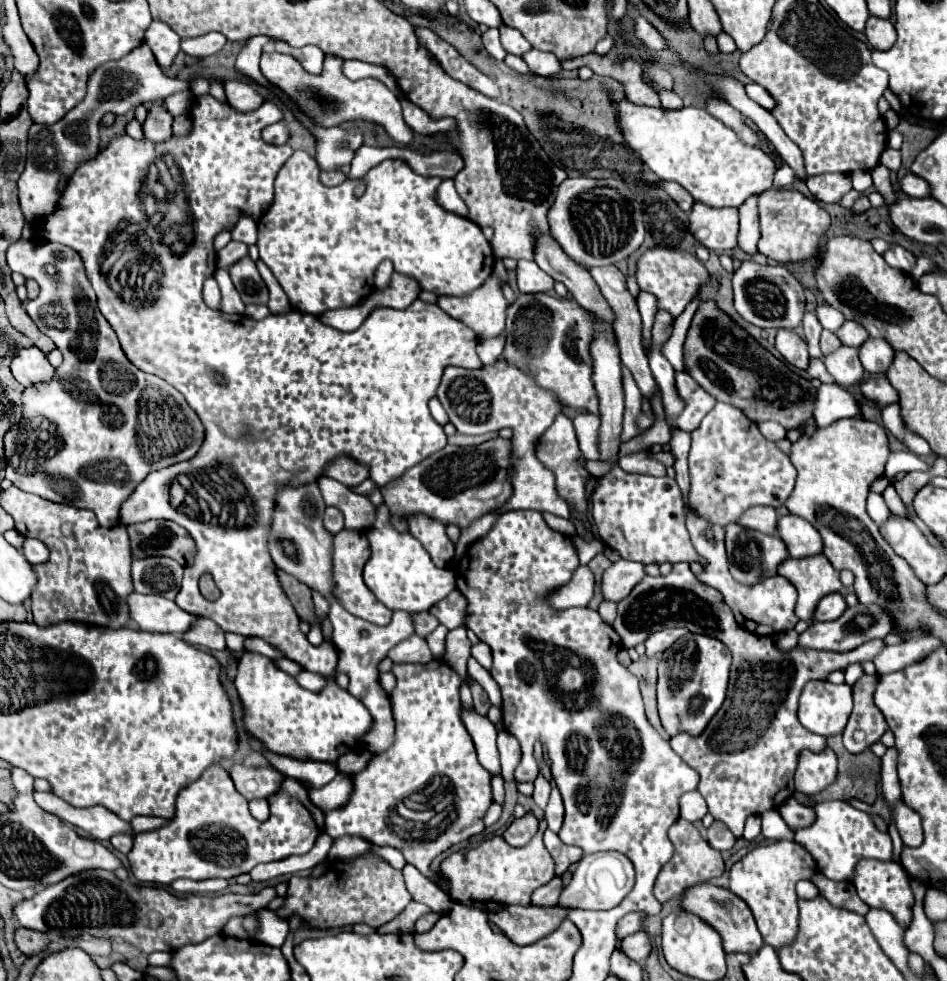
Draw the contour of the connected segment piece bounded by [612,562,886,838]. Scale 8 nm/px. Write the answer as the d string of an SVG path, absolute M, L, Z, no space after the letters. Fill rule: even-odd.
M686 562L674 564L668 576L644 576L618 604L618 616L612 624L626 648L634 648L646 642L656 630L672 626L714 636L732 650L728 702L722 704L702 734L678 734L670 742L674 752L700 774L698 792L704 796L712 816L722 820L728 828L734 828L734 836L740 838L750 814L774 810L794 794L798 754L802 750L824 750L828 746L824 736L804 730L798 722L798 698L806 682L826 680L830 672L844 670L852 662L872 660L886 642L864 642L852 652L810 648L780 652L770 638L760 638L738 626L722 594L712 586L704 586Z

